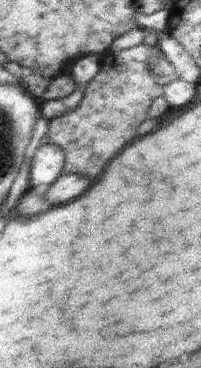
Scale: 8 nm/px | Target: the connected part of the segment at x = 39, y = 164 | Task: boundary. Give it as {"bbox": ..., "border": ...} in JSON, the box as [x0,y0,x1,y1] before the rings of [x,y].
{"bbox":[30,143,64,187],"border":[[[51,143],[42,144],[30,165],[30,187],[34,185],[52,185],[64,167],[64,153]]]}

